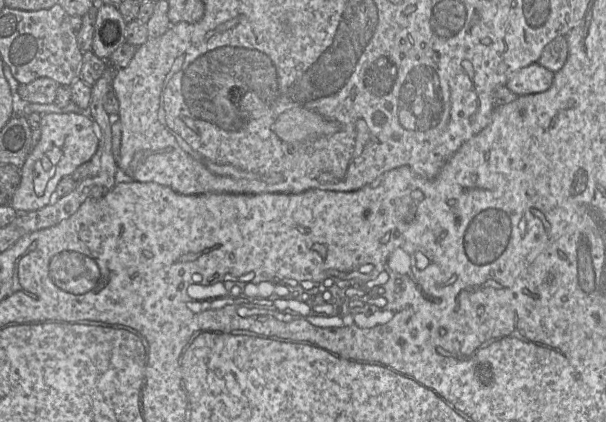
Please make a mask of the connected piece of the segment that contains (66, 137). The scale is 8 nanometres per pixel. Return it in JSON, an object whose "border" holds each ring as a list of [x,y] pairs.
{"border":[[[66,112],[40,115],[41,137],[21,167],[21,182],[11,202],[18,213],[35,211],[50,204],[55,199],[59,181],[90,161],[99,146],[97,123],[89,114]]]}

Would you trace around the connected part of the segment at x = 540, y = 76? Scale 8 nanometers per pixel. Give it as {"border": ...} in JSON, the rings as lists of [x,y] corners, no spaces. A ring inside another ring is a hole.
{"border":[[[532,63],[511,73],[505,86],[517,96],[541,93],[551,87],[554,74],[539,63]]]}

